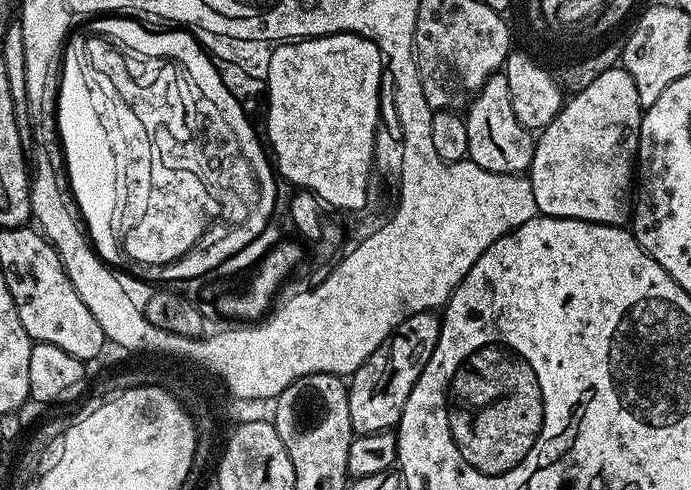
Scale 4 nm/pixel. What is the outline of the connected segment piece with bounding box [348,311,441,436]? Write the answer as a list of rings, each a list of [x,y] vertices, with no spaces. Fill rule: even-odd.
[[[435,311],[419,312],[406,318],[406,322],[399,324],[382,342],[382,346],[378,346],[378,350],[362,362],[360,369],[352,373],[348,401],[353,433],[365,436],[386,432],[399,425],[406,398],[410,390],[414,390],[426,362],[430,362],[430,354],[434,354],[438,346],[440,321],[441,317]]]

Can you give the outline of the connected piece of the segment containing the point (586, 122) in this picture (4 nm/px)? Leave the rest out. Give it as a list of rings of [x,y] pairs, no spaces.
[[[622,66],[598,74],[590,86],[575,93],[560,109],[560,113],[535,137],[536,150],[530,179],[537,213],[571,220],[589,220],[595,224],[627,225],[634,203],[634,169],[640,151],[641,115],[638,86],[634,86],[634,78],[630,78]]]

